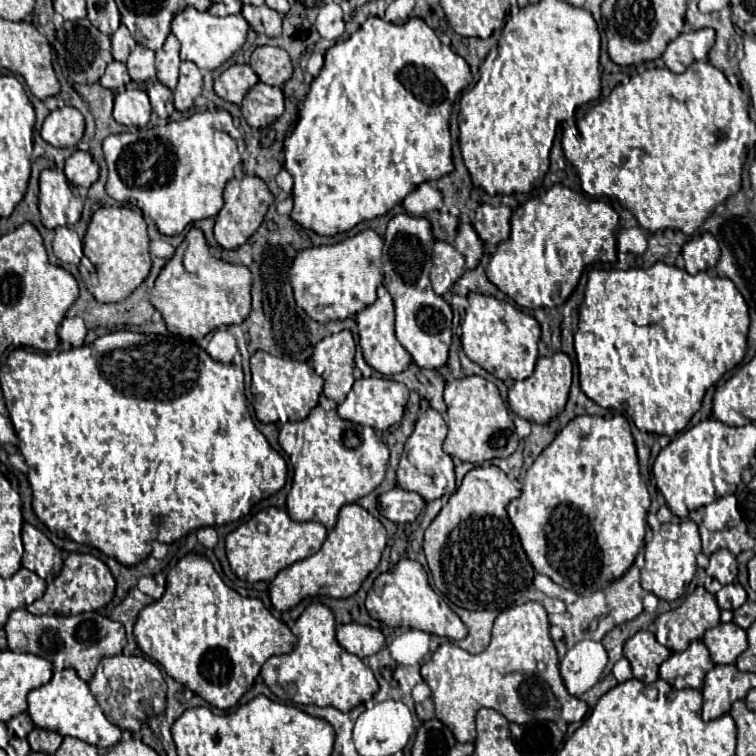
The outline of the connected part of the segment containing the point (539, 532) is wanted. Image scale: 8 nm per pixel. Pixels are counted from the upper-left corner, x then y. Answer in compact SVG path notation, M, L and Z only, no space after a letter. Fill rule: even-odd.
M581 415L569 421L527 469L523 491L507 505L507 513L533 569L569 591L587 593L621 579L629 571L645 541L649 505L651 497L639 475L635 441L627 419L623 415L613 419Z

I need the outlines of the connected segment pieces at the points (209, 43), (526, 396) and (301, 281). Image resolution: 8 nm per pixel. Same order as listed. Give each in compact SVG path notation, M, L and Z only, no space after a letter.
M187 7L179 15L175 15L171 31L181 43L181 61L191 61L199 69L217 69L235 51L241 49L241 45L245 43L249 25L243 19L243 15L215 17L215 15L209 15L207 11L197 11L193 7Z
M555 353L551 357L539 357L535 371L531 377L523 381L515 381L509 387L509 407L517 417L527 419L529 423L545 425L553 417L557 417L567 403L569 387L572 384L573 363L565 353Z
M365 229L341 243L299 251L289 271L295 301L317 323L343 321L363 311L365 307L375 303L375 289L383 281L381 249L383 239L373 229Z

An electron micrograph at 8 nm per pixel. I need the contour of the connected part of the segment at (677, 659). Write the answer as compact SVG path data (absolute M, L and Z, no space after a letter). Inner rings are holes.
M693 641L683 653L673 653L661 663L659 677L675 689L701 689L705 673L713 667L703 641Z

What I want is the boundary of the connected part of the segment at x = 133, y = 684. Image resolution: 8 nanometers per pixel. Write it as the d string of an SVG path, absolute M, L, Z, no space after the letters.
M137 655L103 657L97 665L93 679L89 681L89 689L97 699L99 707L103 709L103 713L107 715L107 719L123 731L137 733L143 721L163 715L167 709L165 679L159 667L145 657L137 657Z

